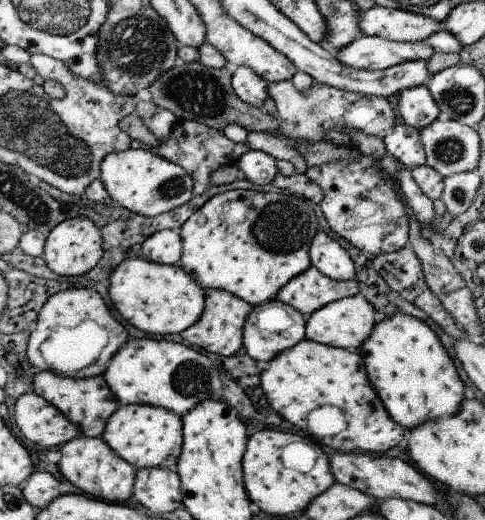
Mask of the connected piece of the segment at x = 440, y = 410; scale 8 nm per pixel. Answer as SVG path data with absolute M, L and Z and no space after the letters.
M385 316L375 324L373 331L357 351L363 356L369 381L388 416L407 432L419 428L429 420L455 416L469 393L441 340L425 322L413 316Z

